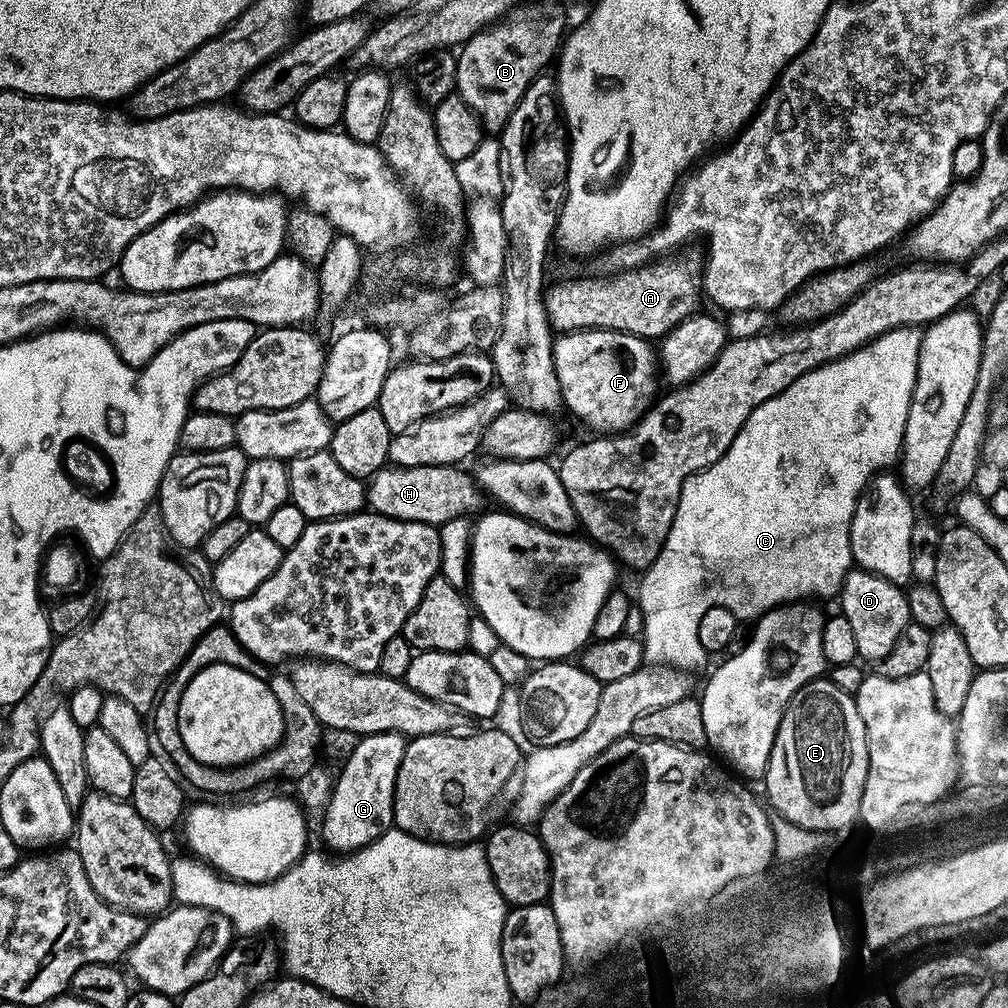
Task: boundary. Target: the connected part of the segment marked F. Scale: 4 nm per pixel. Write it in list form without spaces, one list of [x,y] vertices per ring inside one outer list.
[[[587,328],[581,332],[566,332],[553,339],[552,357],[554,358],[554,370],[558,374],[563,407],[569,408],[578,419],[585,420],[593,428],[593,433],[627,432],[648,411],[657,395],[658,356],[653,345],[640,336],[625,332],[611,332],[605,328]]]

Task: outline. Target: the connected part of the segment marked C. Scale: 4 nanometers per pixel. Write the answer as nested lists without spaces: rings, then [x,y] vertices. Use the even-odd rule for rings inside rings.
[[[919,327],[915,328],[896,328],[893,332],[882,334],[876,340],[871,340],[869,344],[864,345],[857,352],[852,352],[848,356],[844,356],[840,360],[835,360],[829,364],[823,364],[821,368],[810,370],[806,374],[802,374],[802,378],[798,378],[790,386],[786,386],[786,390],[782,390],[782,394],[778,394],[774,398],[770,398],[766,402],[762,402],[762,406],[758,406],[751,414],[750,418],[746,418],[746,422],[742,426],[742,430],[738,430],[738,434],[734,438],[734,442],[730,442],[730,446],[726,450],[726,454],[722,458],[718,458],[718,462],[709,464],[707,468],[703,468],[700,472],[696,472],[689,480],[685,480],[682,486],[682,494],[678,498],[678,510],[674,514],[674,522],[670,526],[670,534],[666,534],[666,542],[662,546],[662,550],[658,554],[658,558],[654,558],[654,562],[643,573],[644,576],[640,580],[640,604],[638,600],[638,616],[644,619],[644,632],[642,631],[642,639],[644,641],[644,659],[649,665],[659,666],[661,668],[678,668],[681,671],[692,672],[696,664],[700,664],[706,659],[706,653],[702,642],[698,642],[698,622],[702,622],[702,614],[706,614],[706,610],[710,610],[714,606],[722,606],[726,610],[730,610],[741,621],[755,621],[764,615],[765,612],[771,612],[774,608],[779,608],[781,604],[789,602],[800,602],[805,598],[816,598],[812,596],[832,596],[839,597],[840,590],[844,586],[844,580],[848,577],[850,569],[853,567],[852,551],[850,550],[850,522],[854,518],[854,510],[856,503],[865,488],[872,481],[873,476],[877,475],[881,470],[888,470],[899,461],[900,450],[904,446],[904,431],[906,430],[906,418],[908,411],[912,405],[912,395],[914,394],[914,386],[916,385],[916,371],[918,370],[918,354],[920,353],[920,337],[922,335]]]

